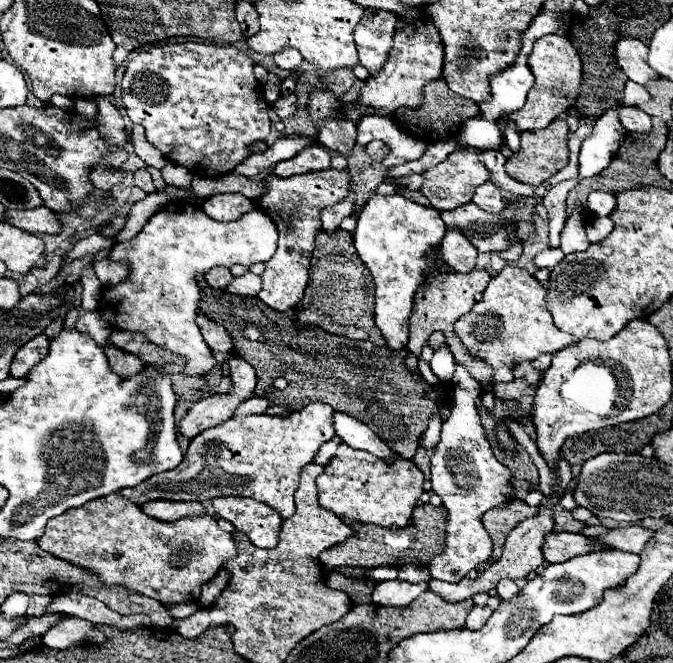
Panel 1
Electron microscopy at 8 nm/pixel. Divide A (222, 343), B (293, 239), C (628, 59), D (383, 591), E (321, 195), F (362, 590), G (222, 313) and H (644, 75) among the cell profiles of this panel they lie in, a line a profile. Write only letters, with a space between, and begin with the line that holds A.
A
B E
C H
D
F
G

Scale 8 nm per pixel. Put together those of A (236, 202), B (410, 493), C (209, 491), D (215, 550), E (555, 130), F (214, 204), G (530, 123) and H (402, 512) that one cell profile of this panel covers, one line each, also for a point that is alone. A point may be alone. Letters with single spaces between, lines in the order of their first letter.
A F
B H
C
D
E
G

